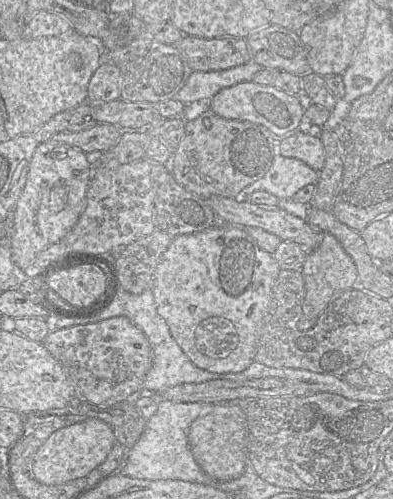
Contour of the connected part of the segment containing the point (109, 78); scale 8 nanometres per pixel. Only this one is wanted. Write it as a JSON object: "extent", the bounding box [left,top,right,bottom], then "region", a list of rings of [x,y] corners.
{"extent":[87,62,121,103],"region":[[[112,62],[100,64],[88,84],[87,101],[104,103],[120,99],[121,72]]]}

